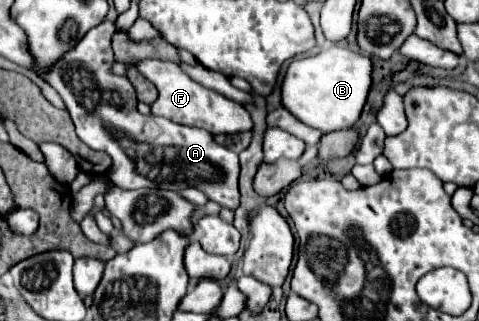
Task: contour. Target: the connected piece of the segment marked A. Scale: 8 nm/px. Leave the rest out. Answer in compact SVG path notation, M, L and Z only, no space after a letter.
M104 20L88 30L58 62L42 70L40 78L62 96L76 126L76 136L92 150L106 152L112 158L108 176L118 188L162 188L178 192L190 186L192 176L192 186L200 188L212 202L236 210L240 204L238 154L218 146L210 132L202 132L202 128L186 128L166 118L142 116L136 110L136 90L130 80L112 72L114 52L110 40L114 32L114 22Z

